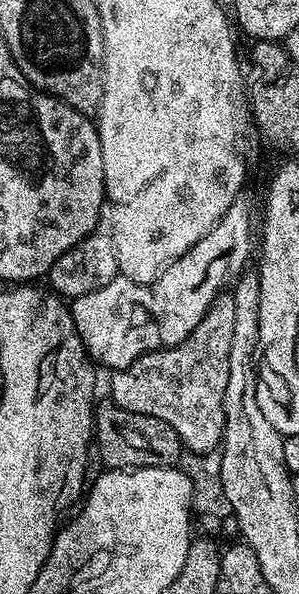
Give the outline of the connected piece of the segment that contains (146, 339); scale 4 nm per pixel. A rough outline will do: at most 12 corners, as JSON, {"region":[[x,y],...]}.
{"region":[[252,203],[154,283],[119,274],[71,300],[107,369],[181,343],[249,270]]}

